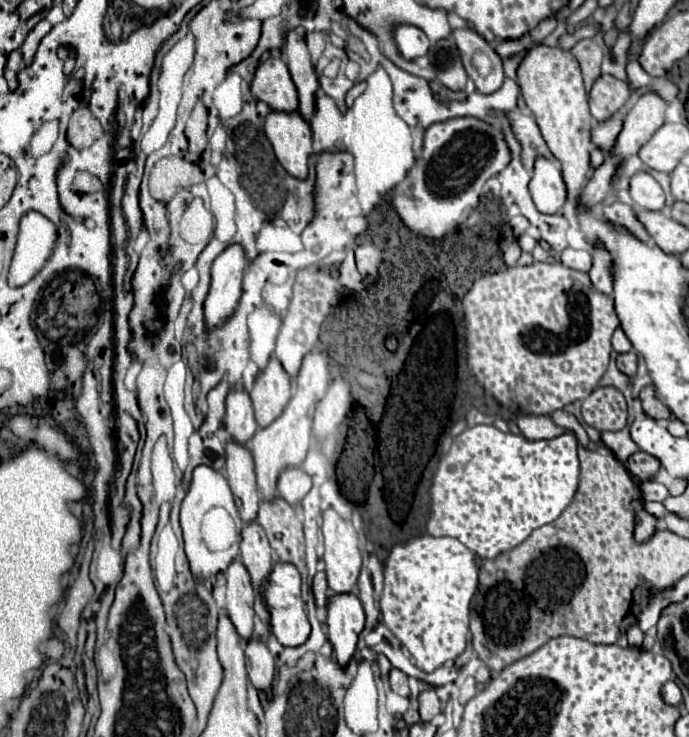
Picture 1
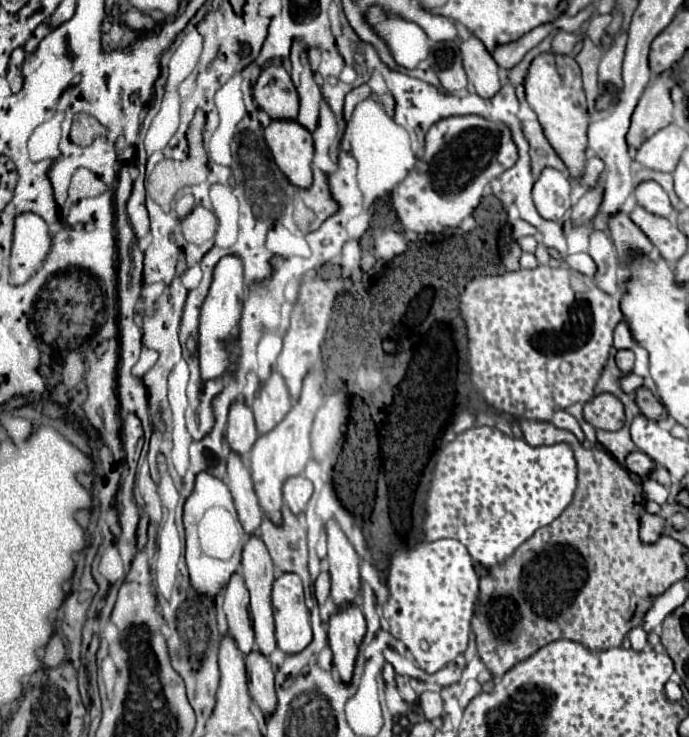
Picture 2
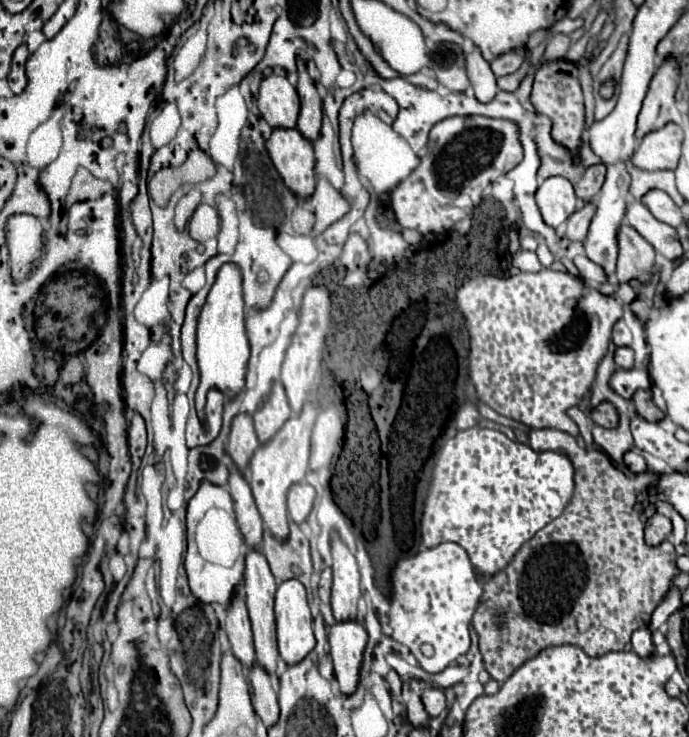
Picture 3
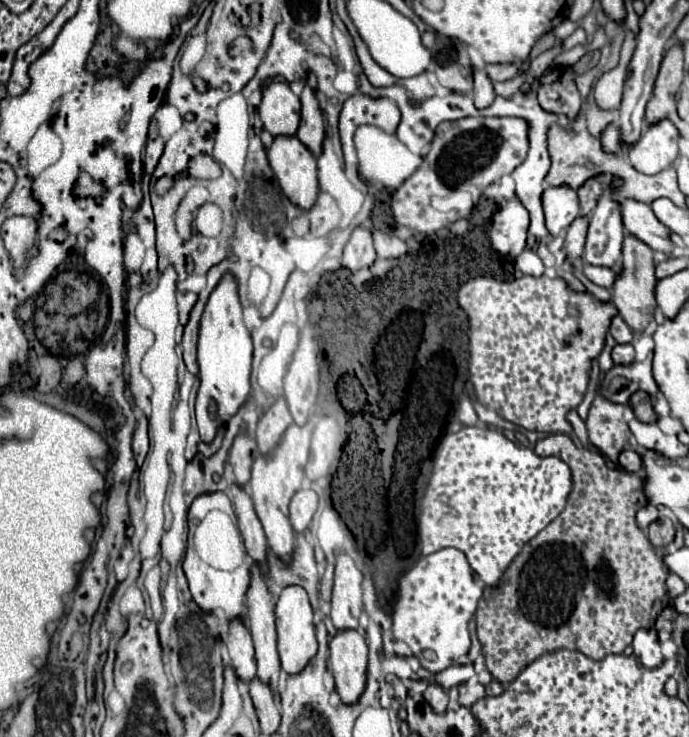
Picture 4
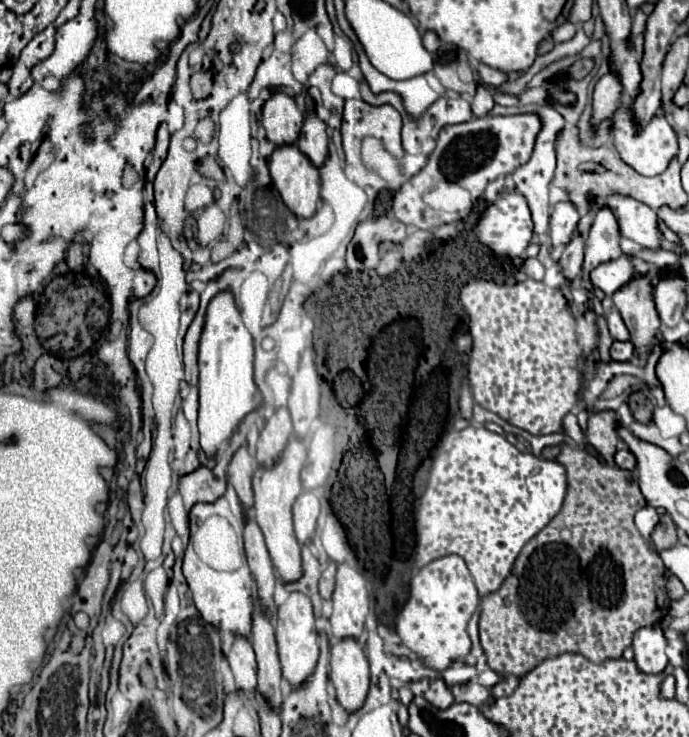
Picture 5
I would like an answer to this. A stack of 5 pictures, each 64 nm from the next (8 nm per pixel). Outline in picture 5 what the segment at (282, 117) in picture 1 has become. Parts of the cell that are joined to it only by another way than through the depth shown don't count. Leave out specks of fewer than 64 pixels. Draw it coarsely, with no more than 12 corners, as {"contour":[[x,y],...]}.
{"contour":[[296,148],[270,156],[272,182],[302,220],[320,204],[318,168]]}

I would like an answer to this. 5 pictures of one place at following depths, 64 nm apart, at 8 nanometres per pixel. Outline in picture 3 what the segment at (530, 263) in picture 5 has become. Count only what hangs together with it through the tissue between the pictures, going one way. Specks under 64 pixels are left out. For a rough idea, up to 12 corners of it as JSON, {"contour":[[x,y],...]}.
{"contour":[[522,250],[514,256],[514,266],[522,272],[540,272],[536,252]]}

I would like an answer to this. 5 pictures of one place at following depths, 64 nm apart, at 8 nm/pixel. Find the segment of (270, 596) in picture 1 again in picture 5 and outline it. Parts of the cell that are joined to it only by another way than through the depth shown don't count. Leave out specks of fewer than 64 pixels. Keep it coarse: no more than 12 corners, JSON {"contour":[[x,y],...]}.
{"contour":[[308,596],[278,608],[282,676],[300,688],[316,670],[318,632]]}

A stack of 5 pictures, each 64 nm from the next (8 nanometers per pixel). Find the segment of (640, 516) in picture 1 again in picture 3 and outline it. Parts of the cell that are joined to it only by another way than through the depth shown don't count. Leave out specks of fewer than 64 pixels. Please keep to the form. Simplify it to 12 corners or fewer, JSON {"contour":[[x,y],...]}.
{"contour":[[662,514],[646,522],[644,536],[650,546],[672,534],[670,518]]}

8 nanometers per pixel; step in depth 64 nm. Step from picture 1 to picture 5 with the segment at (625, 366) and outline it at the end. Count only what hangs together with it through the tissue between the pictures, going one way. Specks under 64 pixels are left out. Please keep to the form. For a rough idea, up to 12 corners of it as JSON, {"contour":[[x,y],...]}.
{"contour":[[614,342],[612,360],[628,362],[634,356],[630,342]]}

